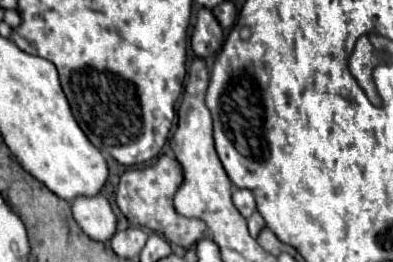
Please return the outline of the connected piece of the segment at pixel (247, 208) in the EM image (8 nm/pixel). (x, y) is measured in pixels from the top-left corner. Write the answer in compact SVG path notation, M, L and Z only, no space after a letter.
M235 189L233 191L233 203L243 217L249 217L255 211L255 197L247 189Z

